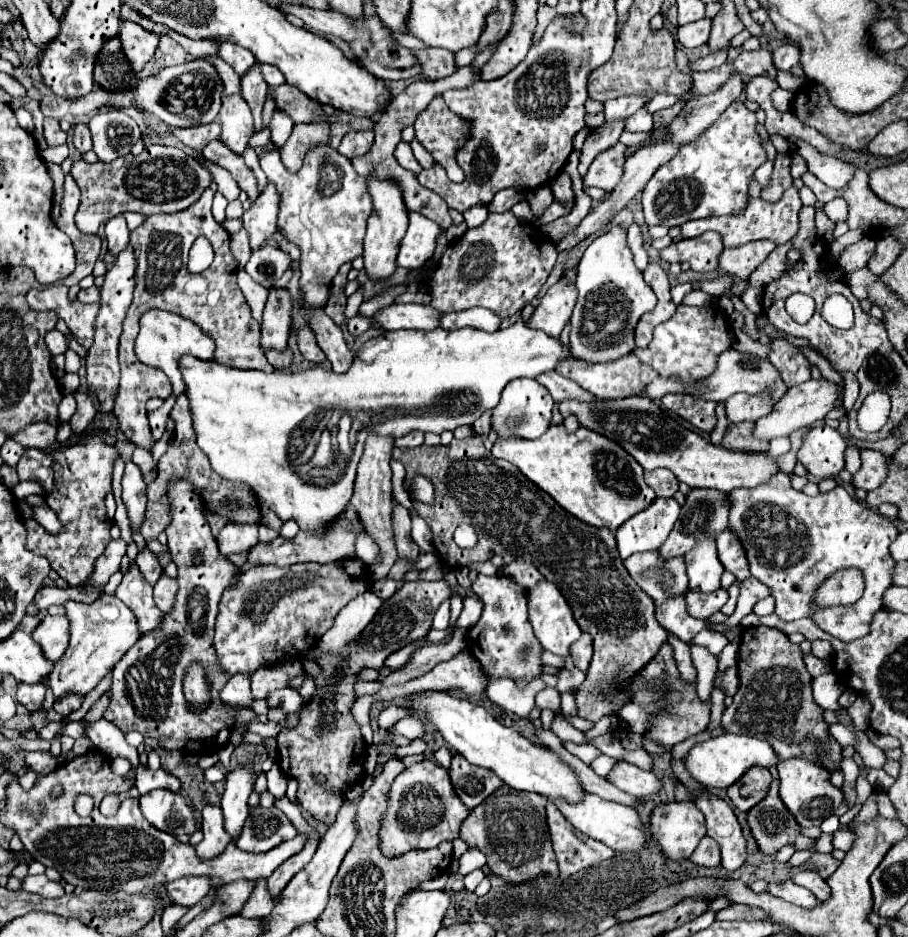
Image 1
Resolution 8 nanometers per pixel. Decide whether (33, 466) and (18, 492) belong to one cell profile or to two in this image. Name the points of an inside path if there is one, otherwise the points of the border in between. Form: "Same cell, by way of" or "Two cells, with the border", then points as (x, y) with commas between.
Two cells, with the border (19, 481), (23, 482), (27, 480), (36, 480), (44, 487), (45, 494)

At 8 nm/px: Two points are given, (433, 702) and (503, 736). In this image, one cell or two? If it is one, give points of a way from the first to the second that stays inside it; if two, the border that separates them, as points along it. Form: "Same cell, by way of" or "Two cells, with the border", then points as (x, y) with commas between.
Same cell, by way of (468, 728)

